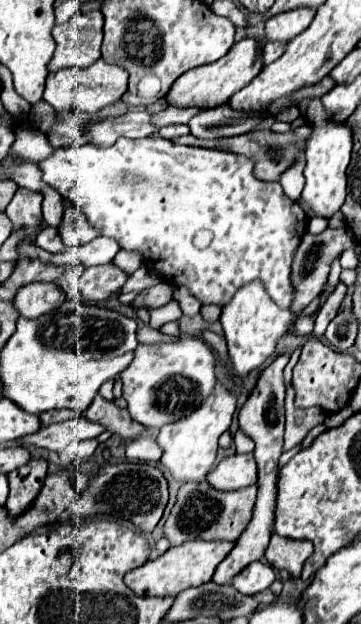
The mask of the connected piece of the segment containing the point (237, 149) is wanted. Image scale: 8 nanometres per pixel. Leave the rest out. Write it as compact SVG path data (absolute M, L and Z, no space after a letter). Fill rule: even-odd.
M303 124L299 128L293 128L289 132L271 132L271 130L251 130L245 132L241 136L231 136L231 138L217 138L217 140L201 140L195 138L193 134L181 136L177 140L173 140L175 144L187 144L187 146L201 146L201 148L215 148L215 150L225 150L225 152L235 152L235 154L243 154L247 158L253 160L255 164L255 176L261 180L279 180L281 174L291 168L297 160L299 154L303 154L305 150L305 142L311 136L311 124Z

